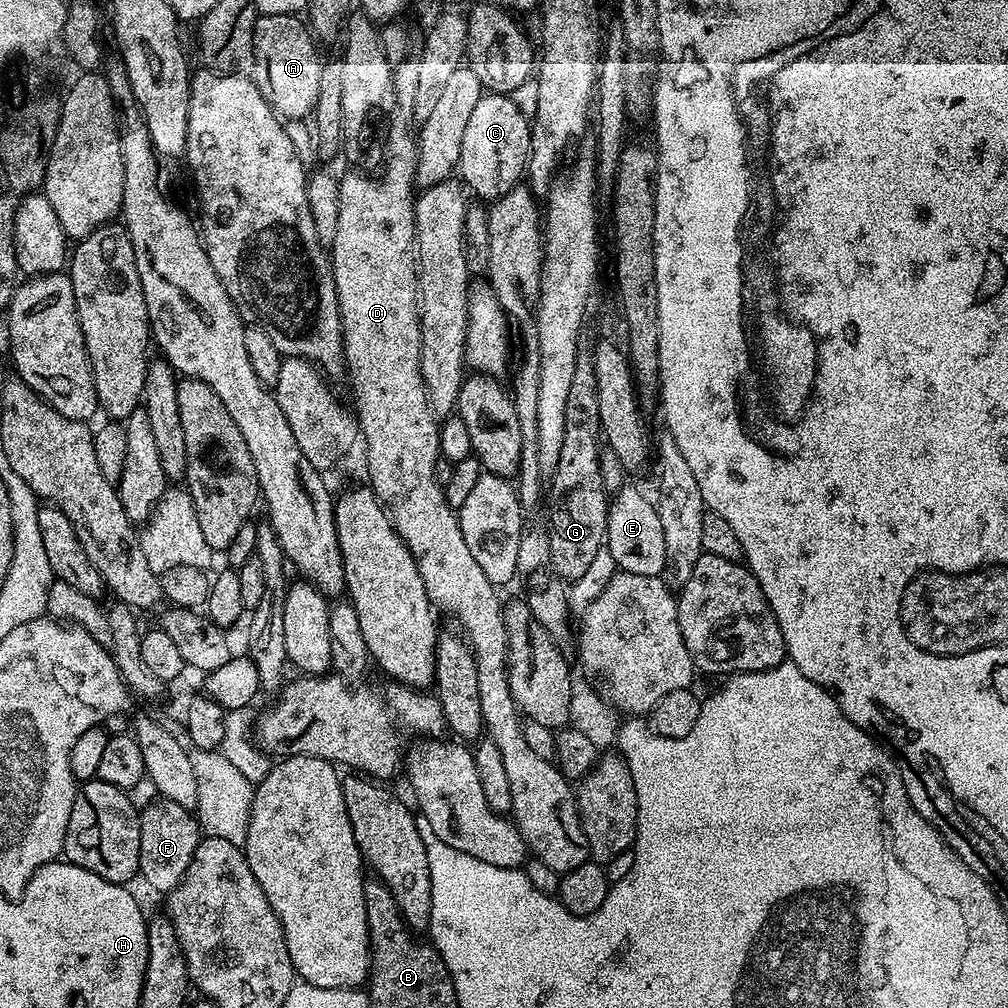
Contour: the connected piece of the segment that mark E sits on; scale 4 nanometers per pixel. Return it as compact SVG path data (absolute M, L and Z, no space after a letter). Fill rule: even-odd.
M625 486L611 497L608 506L606 546L617 569L630 574L660 576L668 567L665 535L657 505L647 500L636 488Z

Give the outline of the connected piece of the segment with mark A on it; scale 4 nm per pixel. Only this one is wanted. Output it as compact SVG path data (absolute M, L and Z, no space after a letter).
M260 14L254 22L254 62L258 71L254 79L260 86L260 92L268 99L268 105L277 116L288 120L300 120L311 117L318 102L318 90L322 82L322 59L317 41L307 23L296 14Z

